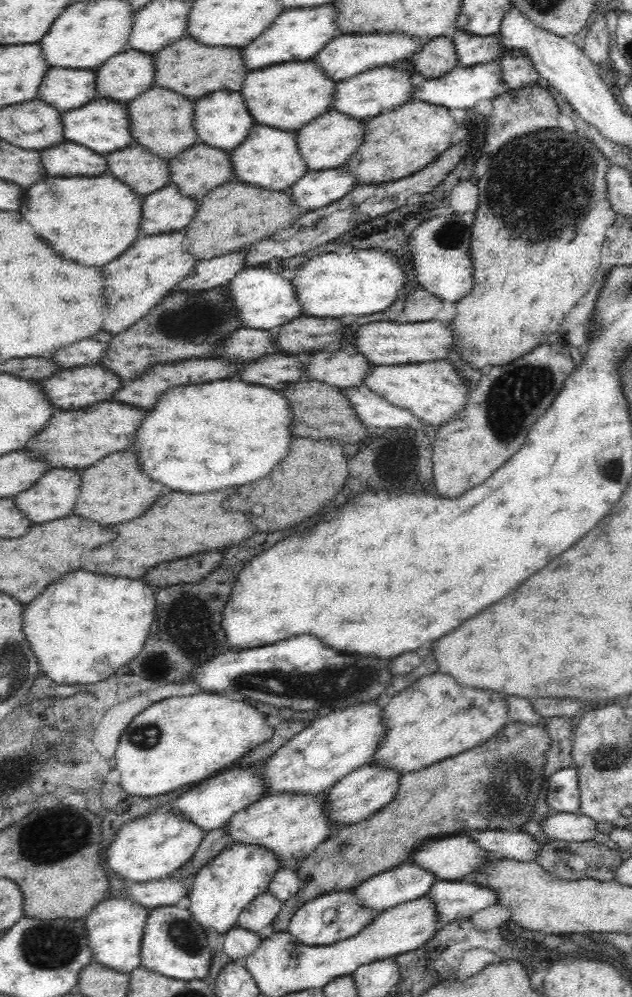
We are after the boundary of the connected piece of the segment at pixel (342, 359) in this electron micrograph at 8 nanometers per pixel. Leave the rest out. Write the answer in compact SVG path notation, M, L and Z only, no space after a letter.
M339 347L305 354L302 361L305 361L308 380L314 379L340 389L364 385L370 371L377 366L360 353L350 355Z

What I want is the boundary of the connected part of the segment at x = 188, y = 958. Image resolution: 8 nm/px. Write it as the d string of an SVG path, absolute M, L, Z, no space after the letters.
M175 905L150 910L142 934L141 966L181 981L204 978L210 970L212 955L206 932L192 918L187 909L182 910Z

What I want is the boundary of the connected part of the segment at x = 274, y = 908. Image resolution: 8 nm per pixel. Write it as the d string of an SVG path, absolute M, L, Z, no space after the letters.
M260 894L251 904L246 906L246 910L240 914L236 926L260 932L262 928L270 926L280 913L283 903L272 894Z

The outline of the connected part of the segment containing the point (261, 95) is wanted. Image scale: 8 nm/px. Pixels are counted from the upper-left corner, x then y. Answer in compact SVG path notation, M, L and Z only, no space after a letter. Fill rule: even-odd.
M314 59L266 66L250 71L245 80L241 92L256 124L297 131L333 108L336 82Z

